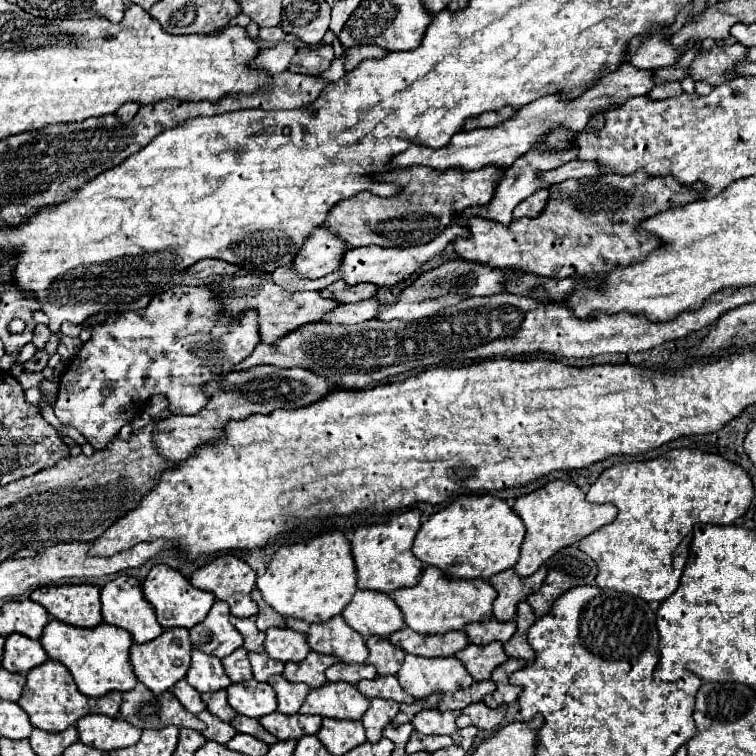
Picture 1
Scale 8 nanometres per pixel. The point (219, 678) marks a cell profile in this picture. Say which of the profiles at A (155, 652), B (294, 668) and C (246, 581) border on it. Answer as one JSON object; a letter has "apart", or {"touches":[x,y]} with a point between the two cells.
{"A":{"touches":[190,663]},"B":"apart","C":"apart"}

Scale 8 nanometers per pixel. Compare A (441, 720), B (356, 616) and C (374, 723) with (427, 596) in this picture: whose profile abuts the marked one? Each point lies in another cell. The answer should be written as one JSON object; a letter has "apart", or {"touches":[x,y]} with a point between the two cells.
{"A":"apart","B":{"touches":[399,609]},"C":"apart"}

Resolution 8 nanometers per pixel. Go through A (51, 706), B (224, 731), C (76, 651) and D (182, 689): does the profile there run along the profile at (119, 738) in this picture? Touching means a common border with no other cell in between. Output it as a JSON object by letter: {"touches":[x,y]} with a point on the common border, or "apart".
{"A":{"touches":[96,713]},"B":"apart","C":"apart","D":"apart"}

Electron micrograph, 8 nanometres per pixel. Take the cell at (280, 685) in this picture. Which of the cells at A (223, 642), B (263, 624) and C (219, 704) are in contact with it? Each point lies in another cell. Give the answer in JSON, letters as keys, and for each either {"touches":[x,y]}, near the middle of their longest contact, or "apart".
{"A":"apart","B":"apart","C":"apart"}

